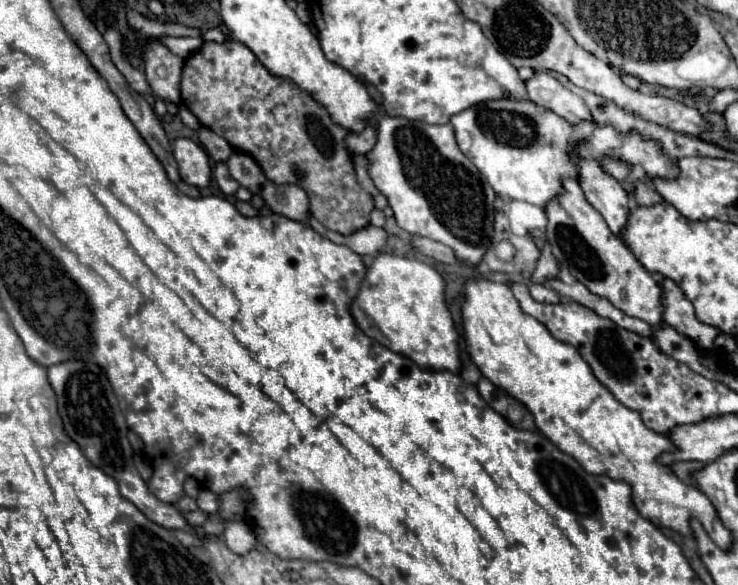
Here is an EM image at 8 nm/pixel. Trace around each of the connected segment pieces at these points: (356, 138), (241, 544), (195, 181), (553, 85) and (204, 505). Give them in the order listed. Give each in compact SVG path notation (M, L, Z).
M369 124L363 132L359 134L347 134L345 136L345 146L349 150L349 154L365 154L373 148L375 144L375 124Z
M227 522L223 540L235 554L247 554L255 548L255 536L245 522Z
M177 138L173 142L173 154L179 164L179 174L187 184L205 188L211 178L207 152L189 138Z
M535 72L535 76L525 82L525 88L529 100L553 110L555 114L563 116L573 124L581 120L591 120L585 102L579 96L575 96L571 90L561 86L559 80L555 80L549 72Z
M201 488L199 490L199 496L197 496L197 504L199 504L201 510L207 510L209 514L213 514L213 512L219 510L219 496L213 494L211 490Z

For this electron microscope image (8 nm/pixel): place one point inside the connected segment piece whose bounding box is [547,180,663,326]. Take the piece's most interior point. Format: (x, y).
(593, 255)

